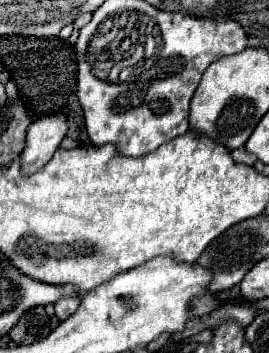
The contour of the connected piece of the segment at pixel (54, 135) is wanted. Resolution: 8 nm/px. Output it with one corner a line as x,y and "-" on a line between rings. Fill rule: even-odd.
64,115
42,117
28,127
26,143
20,153
20,165
22,165
20,171
24,177
30,177
44,163
50,161
60,141
64,139
66,131
68,131
68,123

